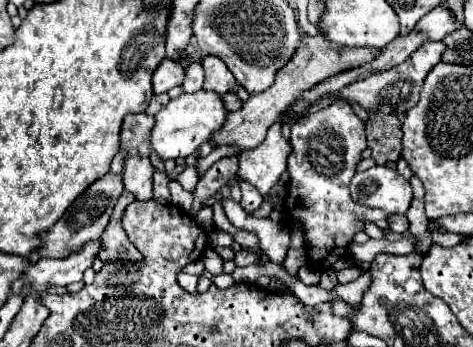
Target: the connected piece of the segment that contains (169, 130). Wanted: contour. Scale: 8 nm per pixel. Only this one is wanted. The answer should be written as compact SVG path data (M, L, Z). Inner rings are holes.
M196 91L196 93L182 93L178 99L172 99L158 115L156 125L152 129L152 149L162 159L178 159L188 157L198 151L198 147L226 123L228 111L224 107L224 101L214 91Z

